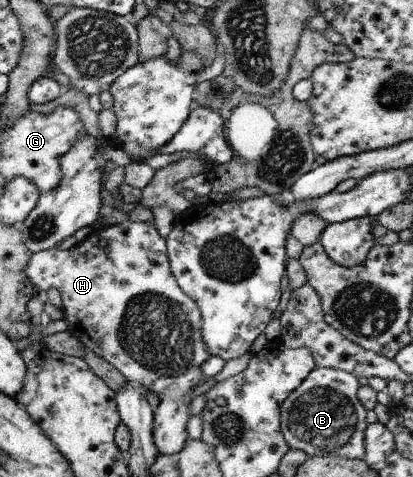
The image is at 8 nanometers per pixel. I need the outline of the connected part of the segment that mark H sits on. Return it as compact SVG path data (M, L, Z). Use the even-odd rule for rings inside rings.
M124 221L111 227L104 227L100 230L94 230L82 242L78 242L69 250L59 250L56 247L44 249L43 251L33 253L29 260L28 266L25 269L25 274L30 282L34 283L38 290L48 290L50 287L58 288L62 297L62 312L63 320L67 322L68 330L85 346L88 351L92 351L96 356L109 362L121 375L124 375L128 382L140 384L142 387L154 392L158 395L159 404L153 413L153 439L156 443L156 448L159 454L176 455L182 448L185 442L188 441L188 432L186 424L190 420L190 402L192 402L192 392L194 388L200 385L204 380L204 373L201 366L212 356L208 347L203 341L201 335L201 312L191 296L188 296L176 282L172 271L170 270L169 258L167 255L167 244L162 236L158 233L153 223L141 223L134 221Z

